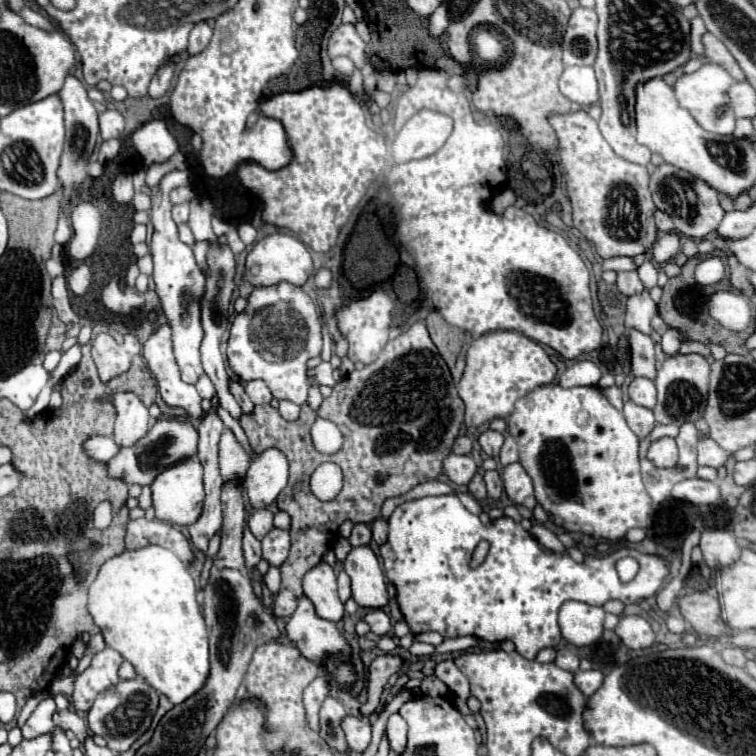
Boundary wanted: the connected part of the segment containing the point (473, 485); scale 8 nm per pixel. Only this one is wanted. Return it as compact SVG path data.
M476 474L476 476L472 478L472 482L468 484L468 490L470 490L470 494L472 494L476 500L484 500L484 498L486 498L486 484L484 484L482 474Z

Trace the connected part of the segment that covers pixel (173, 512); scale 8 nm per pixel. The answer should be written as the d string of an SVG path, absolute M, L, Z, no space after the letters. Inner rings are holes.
M190 456L190 460L182 460L182 464L174 464L174 468L166 468L166 472L160 472L150 488L158 520L166 520L176 526L190 526L198 520L204 504L204 486L202 464L196 456Z

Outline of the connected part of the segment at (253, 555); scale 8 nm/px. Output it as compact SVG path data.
M246 526L246 530L244 530L244 558L246 558L246 566L252 570L258 562L260 562L260 558L262 558L262 554L260 554L260 542L254 538L254 534L248 530L248 526Z

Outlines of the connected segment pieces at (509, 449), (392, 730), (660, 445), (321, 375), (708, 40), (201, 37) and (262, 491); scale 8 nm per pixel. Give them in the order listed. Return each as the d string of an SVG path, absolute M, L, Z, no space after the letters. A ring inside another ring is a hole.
M510 434L506 436L506 442L504 442L502 450L500 450L500 462L502 462L502 466L518 462L518 444Z
M392 714L388 718L388 726L386 726L386 734L388 734L388 740L390 740L390 746L396 754L402 754L404 748L406 748L406 730L408 730L408 724L404 722L404 718L400 714Z
M674 438L654 440L648 448L648 460L652 460L658 468L672 468L678 462L678 448Z
M320 362L320 364L314 368L314 374L316 374L316 378L318 378L320 384L326 384L326 386L334 386L334 384L336 384L336 380L334 380L334 376L332 376L332 366L330 366L330 362Z
M704 34L702 42L704 42L704 48L706 48L706 52L704 52L706 60L724 66L724 68L730 72L730 76L732 76L734 80L746 80L742 68L740 68L738 62L734 60L734 56L730 56L728 48L726 48L716 36L712 36L712 34Z
M198 22L192 32L190 32L190 42L188 42L188 54L198 54L206 48L206 44L210 44L210 36L212 36L212 28L208 22Z
M276 448L264 450L256 460L252 460L244 484L252 508L266 508L288 484L286 456Z

